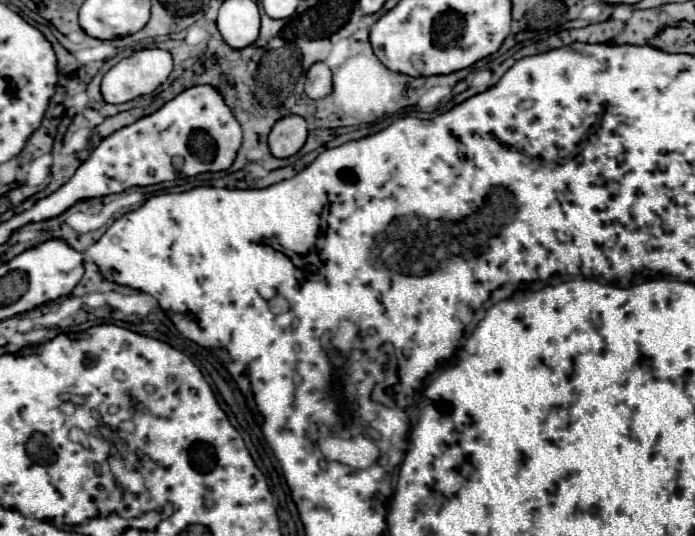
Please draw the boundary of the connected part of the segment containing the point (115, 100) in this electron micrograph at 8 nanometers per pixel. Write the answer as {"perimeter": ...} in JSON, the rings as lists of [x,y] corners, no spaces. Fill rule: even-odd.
{"perimeter":[[[140,50],[134,52],[132,56],[120,60],[114,68],[110,68],[104,78],[102,78],[102,96],[106,102],[110,104],[122,104],[122,102],[130,102],[138,96],[150,94],[154,92],[162,82],[168,80],[172,72],[172,56],[166,50]]]}

